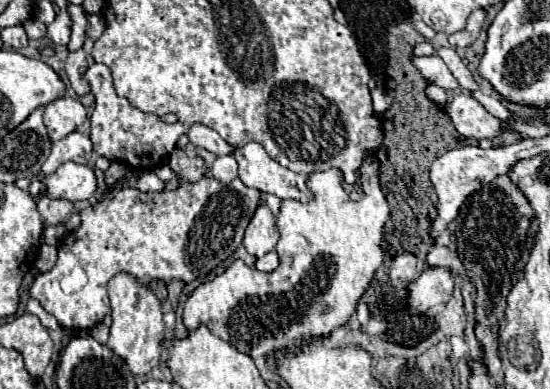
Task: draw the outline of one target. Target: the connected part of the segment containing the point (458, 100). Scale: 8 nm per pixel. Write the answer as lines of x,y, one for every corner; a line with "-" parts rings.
458,94
446,104
446,114
450,116
454,128
466,138
496,138
508,126
508,120
500,120
490,114
472,94

